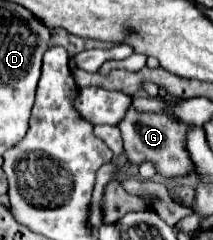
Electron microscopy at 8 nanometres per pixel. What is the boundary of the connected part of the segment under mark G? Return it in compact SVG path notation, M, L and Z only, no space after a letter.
M129 106L123 122L117 126L121 130L127 158L131 164L141 164L141 162L155 162L157 172L161 176L185 176L193 172L191 158L185 148L185 136L187 136L187 124L173 122L165 114L153 114L153 112L137 112L133 106Z

